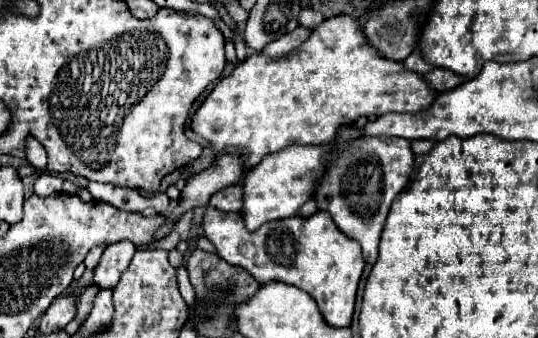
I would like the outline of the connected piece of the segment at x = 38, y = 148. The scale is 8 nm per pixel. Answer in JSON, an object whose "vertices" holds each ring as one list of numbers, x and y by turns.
{"vertices":[[27,138,27,160,37,168,37,170,45,170,45,164,47,164,47,154,45,154,45,148,35,142,33,138]]}

